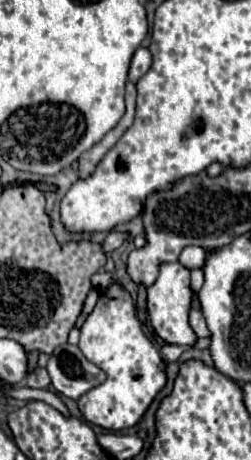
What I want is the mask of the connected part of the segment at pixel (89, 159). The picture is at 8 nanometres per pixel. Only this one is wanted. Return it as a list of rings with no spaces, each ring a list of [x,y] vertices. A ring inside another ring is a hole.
[[[127,83],[127,89],[125,89],[125,103],[127,103],[127,113],[123,115],[123,119],[119,121],[119,125],[109,131],[95,147],[91,147],[89,151],[85,151],[79,159],[79,177],[81,179],[87,179],[89,175],[93,175],[97,163],[107,155],[107,151],[117,143],[117,139],[133,125],[133,117],[135,117],[135,97],[137,97],[137,91],[135,91],[135,83]]]

